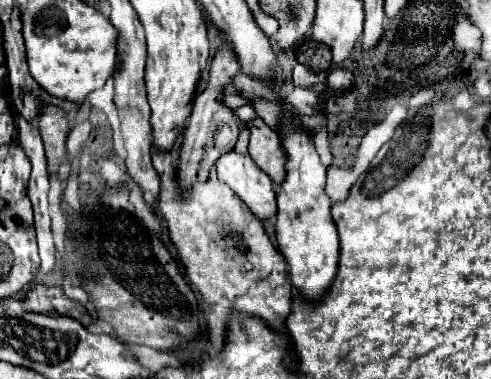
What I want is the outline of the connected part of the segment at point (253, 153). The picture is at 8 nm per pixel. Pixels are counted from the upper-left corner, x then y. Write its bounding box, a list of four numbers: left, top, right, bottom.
[245,118,285,184]

